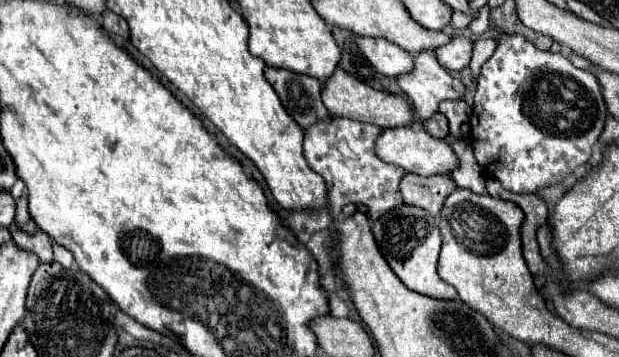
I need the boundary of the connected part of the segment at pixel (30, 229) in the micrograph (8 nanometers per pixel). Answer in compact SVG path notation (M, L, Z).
M26 192L16 200L16 224L28 232L28 234L34 234L38 230L36 222L30 218L30 212L28 212L28 198L26 198Z

